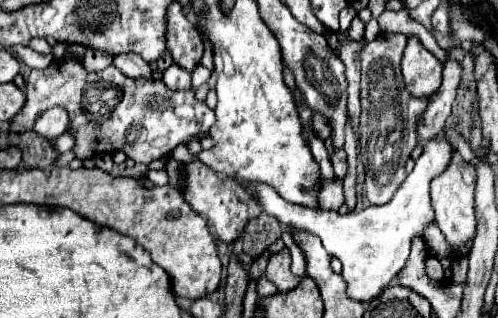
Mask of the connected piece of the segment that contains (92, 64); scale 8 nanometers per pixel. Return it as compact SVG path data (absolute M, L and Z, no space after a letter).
M86 49L82 63L88 71L102 71L106 69L114 59L114 53L110 51L96 51L96 49Z

